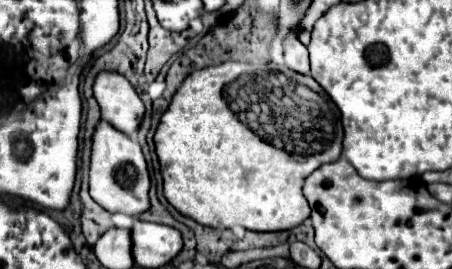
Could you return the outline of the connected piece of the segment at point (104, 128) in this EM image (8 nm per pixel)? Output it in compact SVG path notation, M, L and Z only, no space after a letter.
M100 120L92 138L90 196L108 212L140 216L150 208L148 190L150 190L150 176L138 140L124 136L122 132L116 132L116 128Z

